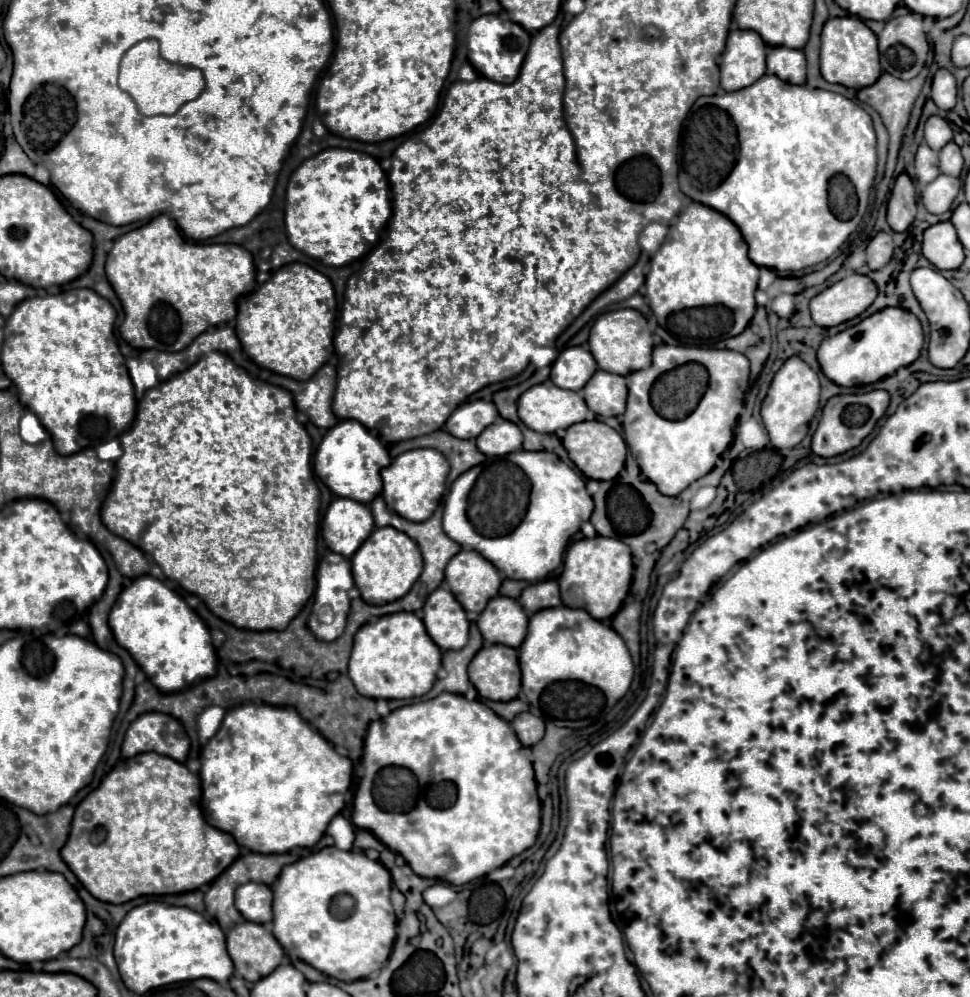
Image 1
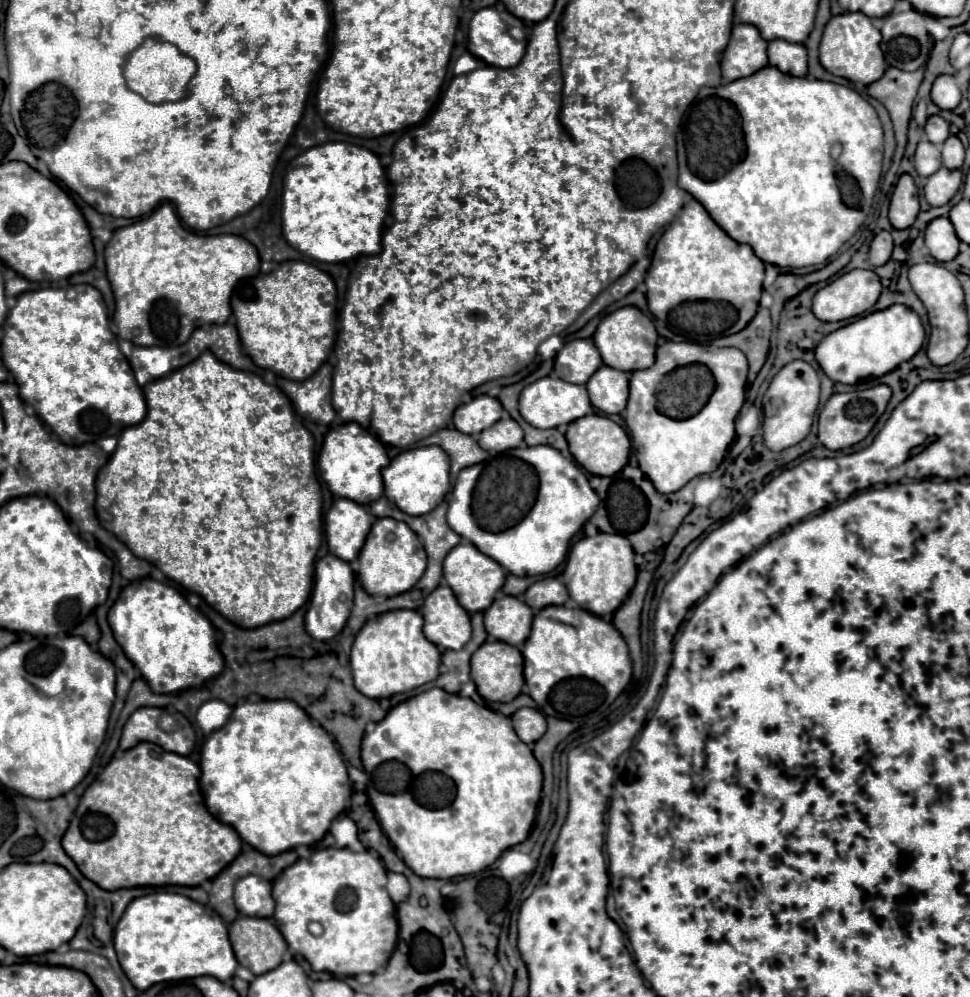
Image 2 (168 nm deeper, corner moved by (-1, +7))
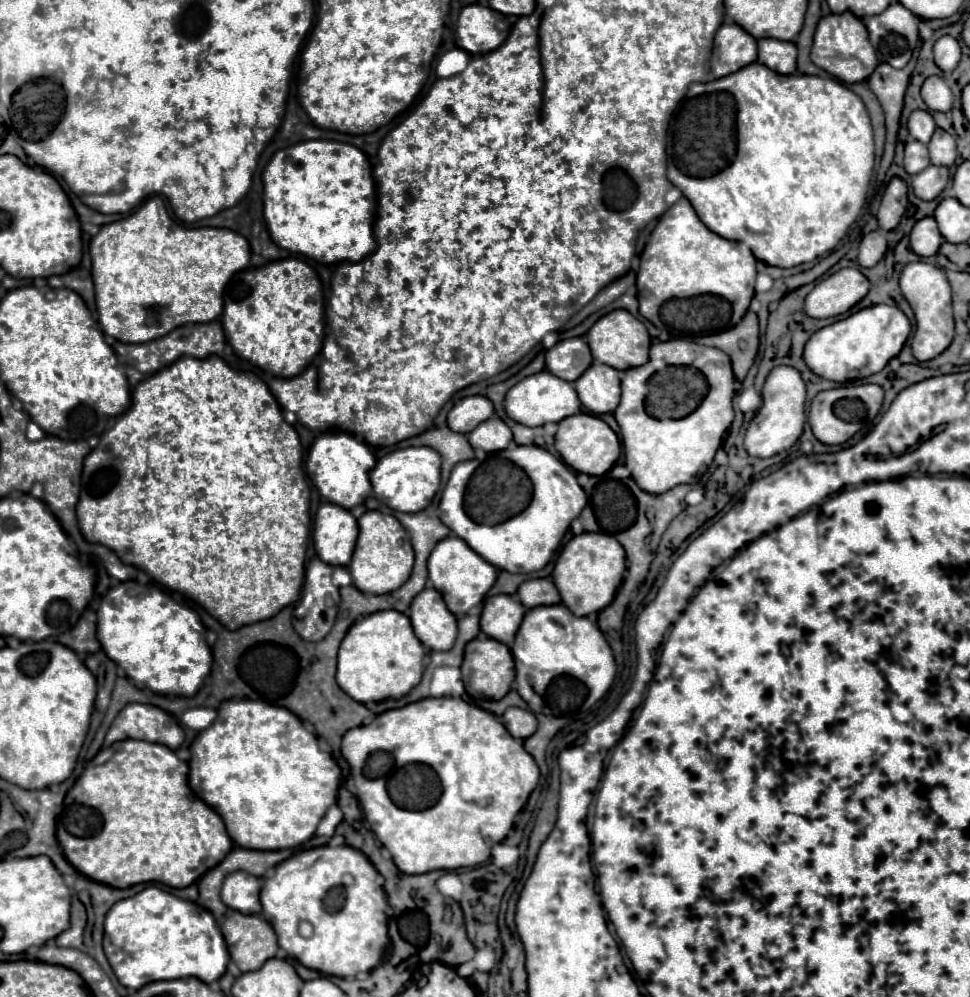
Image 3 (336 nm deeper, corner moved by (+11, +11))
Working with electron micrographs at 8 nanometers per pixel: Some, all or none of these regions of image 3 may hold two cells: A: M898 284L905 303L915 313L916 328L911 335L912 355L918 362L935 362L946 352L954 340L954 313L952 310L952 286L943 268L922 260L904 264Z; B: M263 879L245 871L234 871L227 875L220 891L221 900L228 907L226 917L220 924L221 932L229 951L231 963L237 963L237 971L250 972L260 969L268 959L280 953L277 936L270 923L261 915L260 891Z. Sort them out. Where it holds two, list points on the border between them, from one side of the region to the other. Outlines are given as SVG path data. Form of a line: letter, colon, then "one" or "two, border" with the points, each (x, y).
A: one
B: two, border (229, 909), (238, 910), (246, 914), (260, 914)

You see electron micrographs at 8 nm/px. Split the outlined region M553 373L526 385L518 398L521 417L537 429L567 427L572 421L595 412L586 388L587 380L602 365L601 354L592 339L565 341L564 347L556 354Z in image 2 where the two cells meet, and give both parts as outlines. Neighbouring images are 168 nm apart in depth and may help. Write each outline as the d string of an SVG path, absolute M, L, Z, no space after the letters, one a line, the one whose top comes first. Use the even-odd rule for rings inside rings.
M590 338L565 341L554 360L553 373L577 385L586 384L602 365L601 354Z
M554 373L538 379L538 381L531 383L531 385L526 385L521 390L518 398L518 410L521 417L529 425L541 430L556 427L565 428L572 421L595 412L588 396L586 384L577 385L576 383L569 383L569 381L559 378Z

